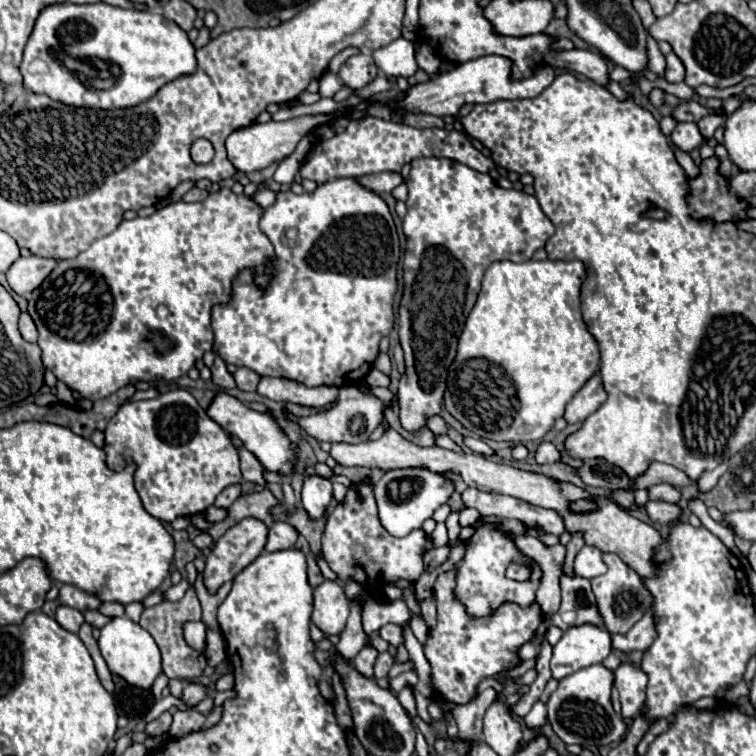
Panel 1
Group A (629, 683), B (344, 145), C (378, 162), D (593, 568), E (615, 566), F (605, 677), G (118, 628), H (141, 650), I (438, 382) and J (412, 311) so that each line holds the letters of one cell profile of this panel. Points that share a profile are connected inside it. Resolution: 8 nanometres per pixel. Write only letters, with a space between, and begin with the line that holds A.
A
B C
D
E
F
G H
I J

